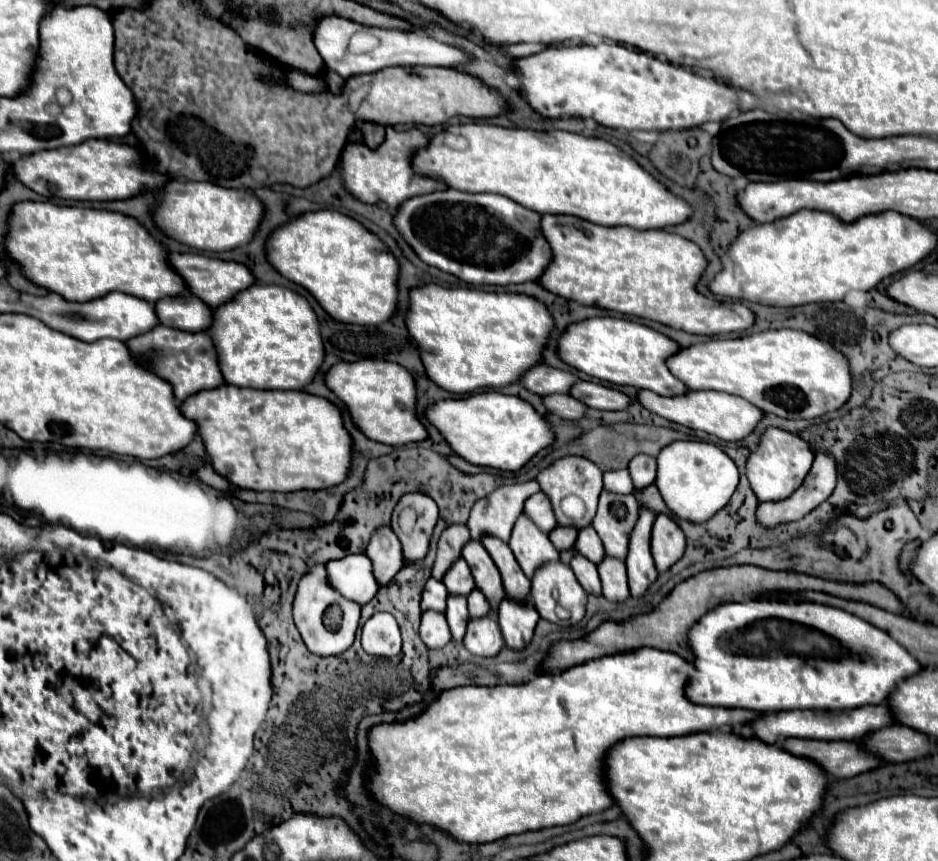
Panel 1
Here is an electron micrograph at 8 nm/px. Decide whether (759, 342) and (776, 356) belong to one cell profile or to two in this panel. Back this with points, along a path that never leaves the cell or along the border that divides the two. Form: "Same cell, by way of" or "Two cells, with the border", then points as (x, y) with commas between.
Same cell, by way of (769, 349)

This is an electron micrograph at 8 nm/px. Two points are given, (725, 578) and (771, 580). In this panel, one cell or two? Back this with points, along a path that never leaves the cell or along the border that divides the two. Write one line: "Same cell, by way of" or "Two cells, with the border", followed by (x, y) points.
Same cell, by way of (748, 589)

